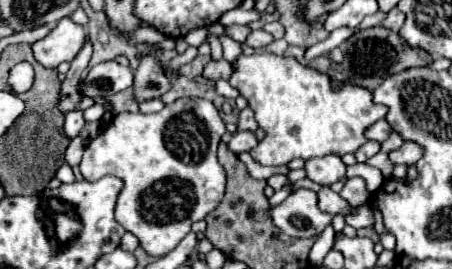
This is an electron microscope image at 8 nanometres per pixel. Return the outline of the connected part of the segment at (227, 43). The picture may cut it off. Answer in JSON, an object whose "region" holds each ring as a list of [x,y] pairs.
{"region":[[[222,33],[218,39],[220,39],[222,47],[224,47],[224,59],[226,59],[226,61],[230,61],[230,63],[232,63],[238,55],[242,55],[240,43],[238,43],[238,41],[234,41],[234,39],[230,39],[230,37],[228,37],[228,33]]]}

